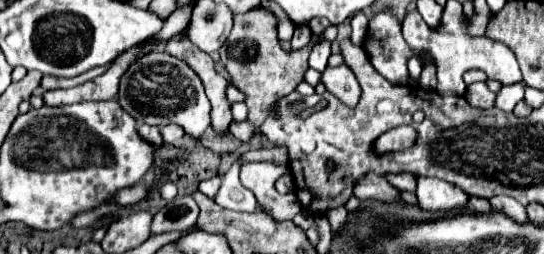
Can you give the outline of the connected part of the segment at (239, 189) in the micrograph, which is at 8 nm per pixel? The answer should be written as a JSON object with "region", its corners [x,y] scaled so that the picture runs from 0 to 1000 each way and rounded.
{"region":[[[432,638],[414,677],[414,693],[406,701],[406,740],[392,787],[410,819],[425,819],[436,835],[465,835],[465,827],[472,827],[472,795],[469,795],[469,772],[454,740],[447,740],[447,724],[439,709],[443,654],[447,654],[447,638]]]}

